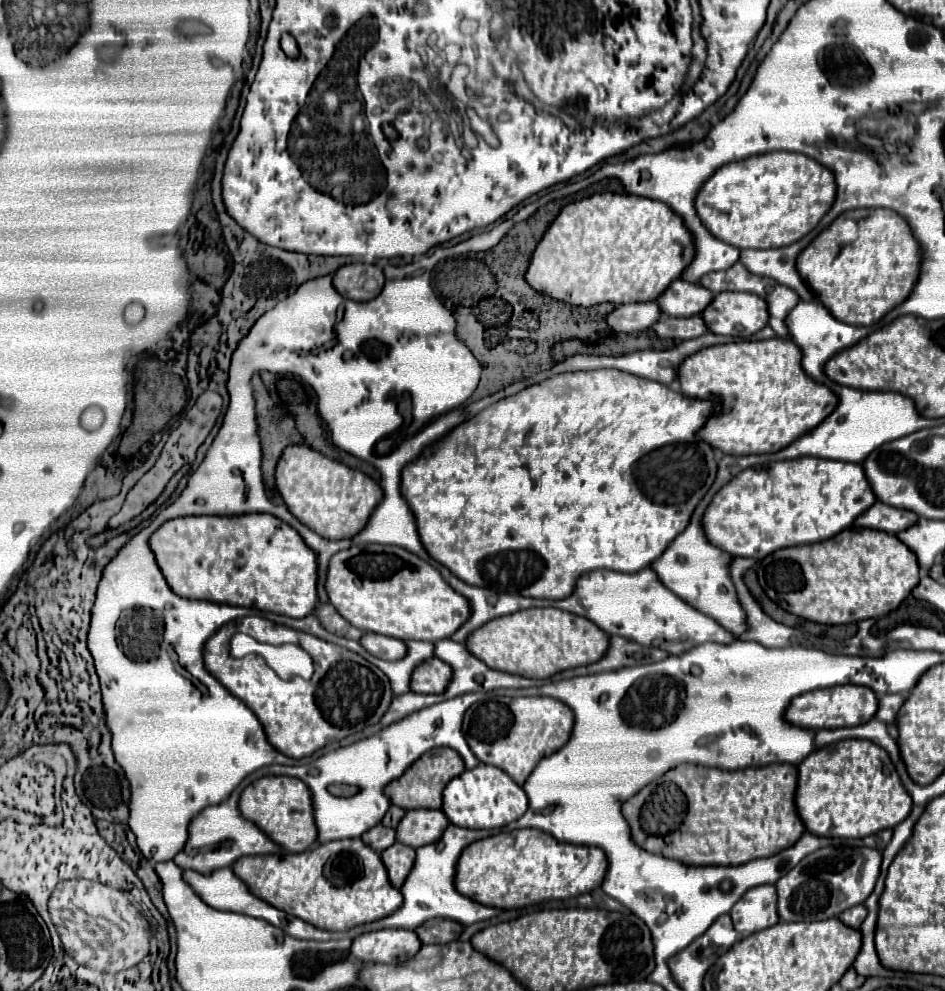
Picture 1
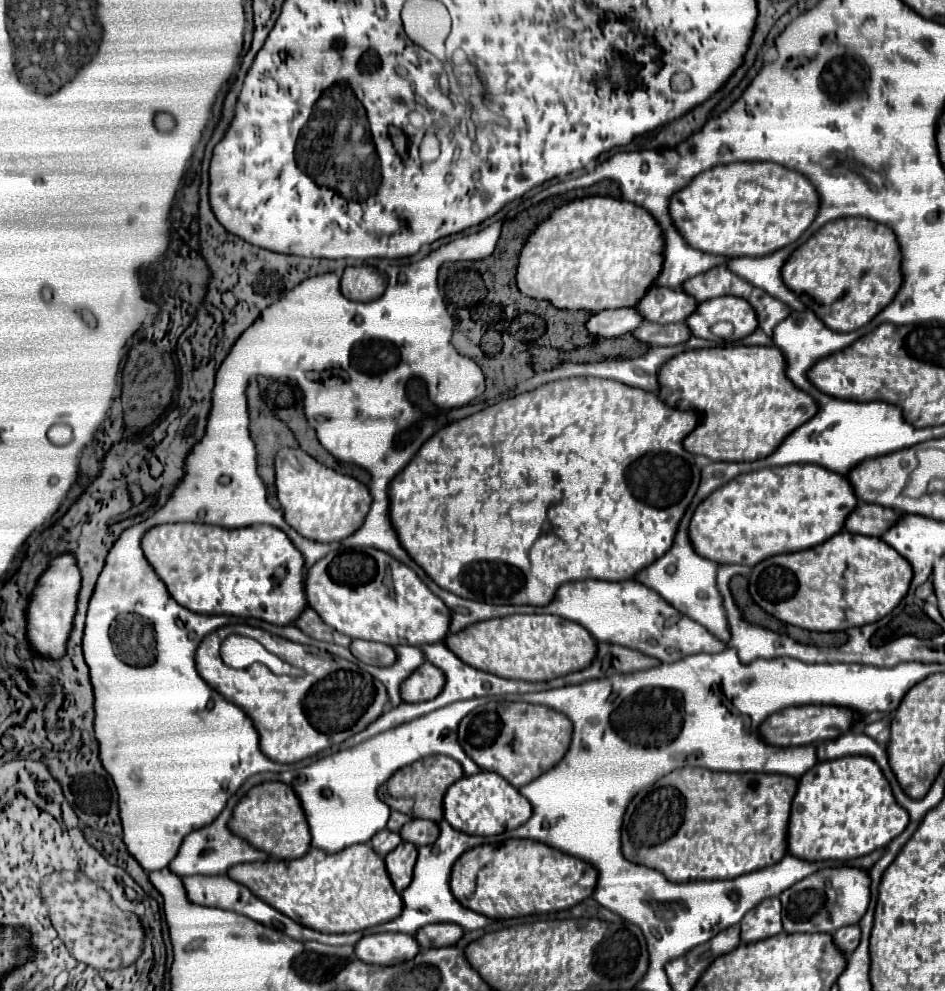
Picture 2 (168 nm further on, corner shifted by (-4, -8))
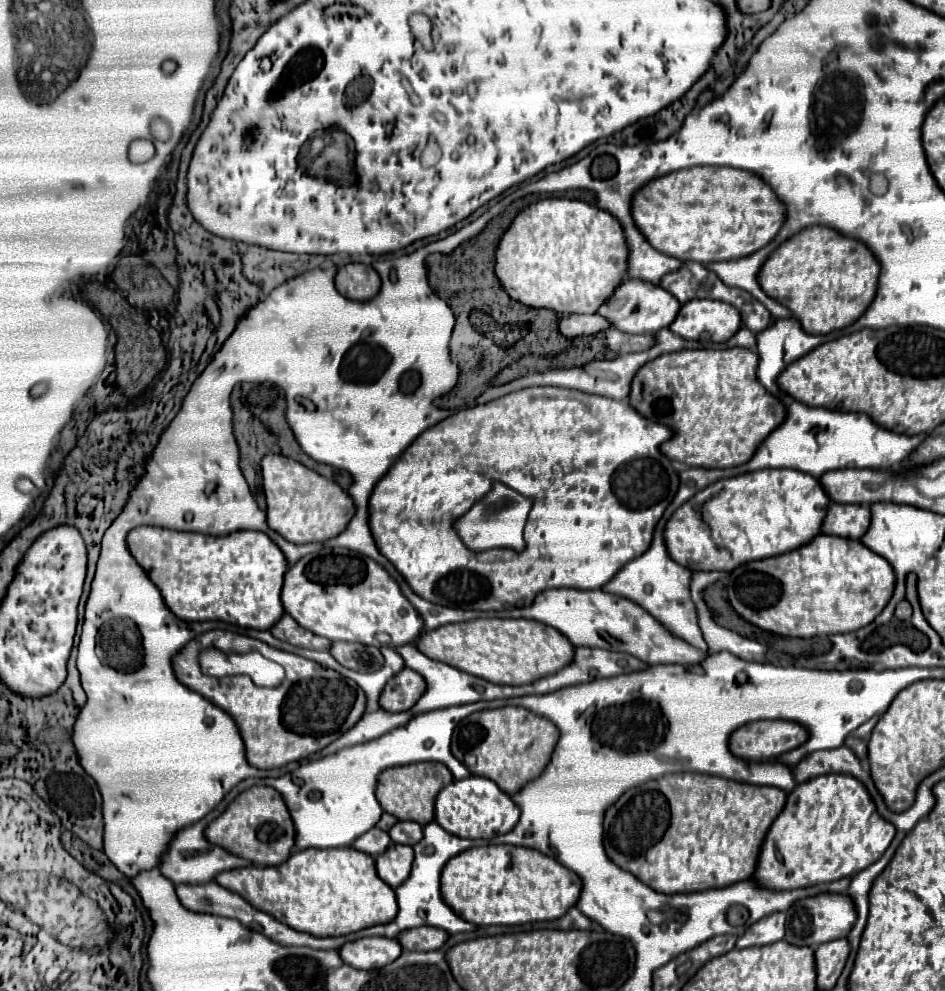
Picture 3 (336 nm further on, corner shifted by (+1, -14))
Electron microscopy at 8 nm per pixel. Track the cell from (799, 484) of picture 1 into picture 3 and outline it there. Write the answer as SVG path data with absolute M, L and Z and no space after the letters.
M790 468L754 470L722 478L698 490L664 526L670 558L690 570L730 572L746 560L762 560L800 548L822 526L828 496L820 482Z

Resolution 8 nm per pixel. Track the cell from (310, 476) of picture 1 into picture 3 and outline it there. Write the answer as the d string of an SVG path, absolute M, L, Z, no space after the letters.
M266 454L262 460L262 486L268 502L268 526L294 544L324 542L338 536L354 516L352 498L332 480L308 470L282 454Z

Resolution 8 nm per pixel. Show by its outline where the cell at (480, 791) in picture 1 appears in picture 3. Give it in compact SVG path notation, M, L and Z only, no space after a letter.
M468 776L464 780L454 780L436 796L434 820L446 828L450 834L460 838L482 838L490 840L498 834L510 832L520 818L520 808L512 798L502 792L492 780L484 776Z

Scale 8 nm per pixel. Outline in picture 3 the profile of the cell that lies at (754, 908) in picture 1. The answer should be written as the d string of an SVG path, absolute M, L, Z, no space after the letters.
M782 912L770 914L762 920L758 920L758 924L752 924L752 928L748 928L744 932L744 936L738 938L736 948L772 944L772 942L782 940L784 932L786 932L786 914L782 914Z

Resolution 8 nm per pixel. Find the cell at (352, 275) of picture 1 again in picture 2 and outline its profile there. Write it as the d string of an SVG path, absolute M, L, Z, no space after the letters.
M347 266L341 276L341 292L355 302L373 302L385 292L385 276L373 266Z

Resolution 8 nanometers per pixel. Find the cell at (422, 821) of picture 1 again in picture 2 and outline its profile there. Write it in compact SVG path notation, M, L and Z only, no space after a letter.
M409 820L401 828L401 838L415 846L427 846L439 838L439 826L431 820Z

